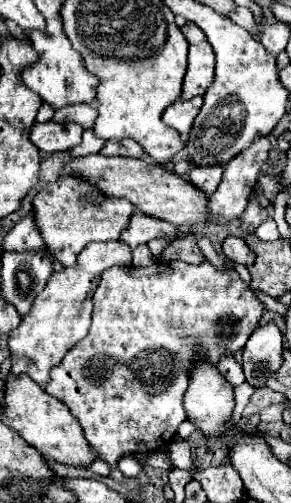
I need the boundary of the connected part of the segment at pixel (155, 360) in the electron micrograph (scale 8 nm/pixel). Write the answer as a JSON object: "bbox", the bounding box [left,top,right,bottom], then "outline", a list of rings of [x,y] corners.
{"bbox":[44,260,266,482],"outline":[[[208,260],[200,264],[170,262],[148,268],[108,268],[101,275],[92,302],[94,312],[88,336],[50,372],[50,382],[44,390],[62,400],[76,416],[88,444],[110,466],[110,478],[124,482],[122,472],[116,468],[120,456],[124,452],[150,454],[168,446],[178,424],[186,420],[182,396],[188,388],[188,372],[194,366],[196,352],[206,354],[212,364],[226,354],[238,352],[260,326],[266,308],[234,268],[218,270]]]}

